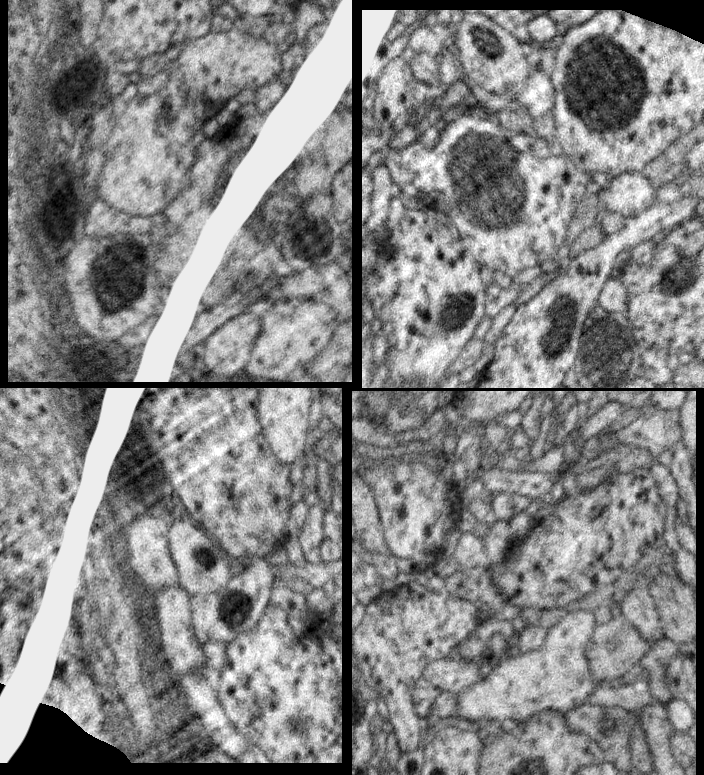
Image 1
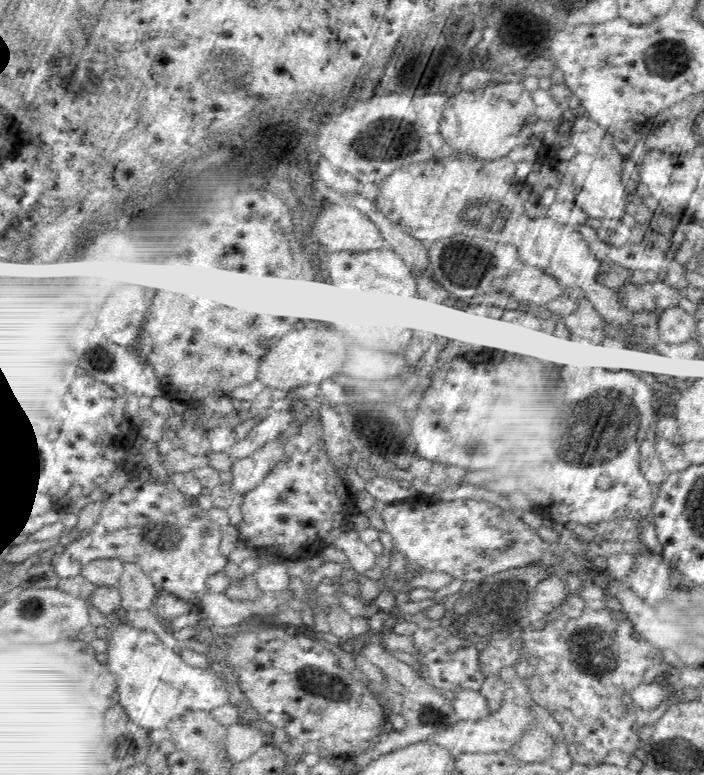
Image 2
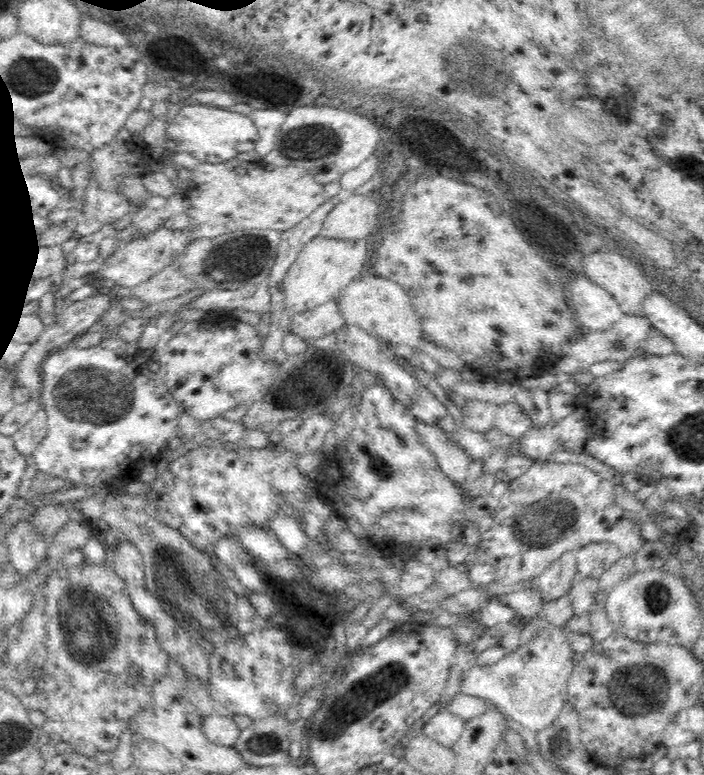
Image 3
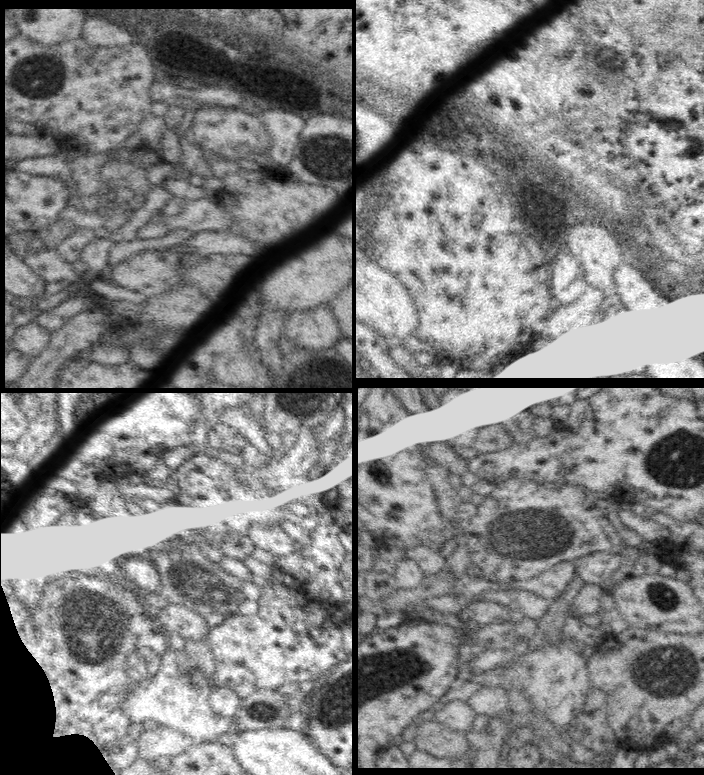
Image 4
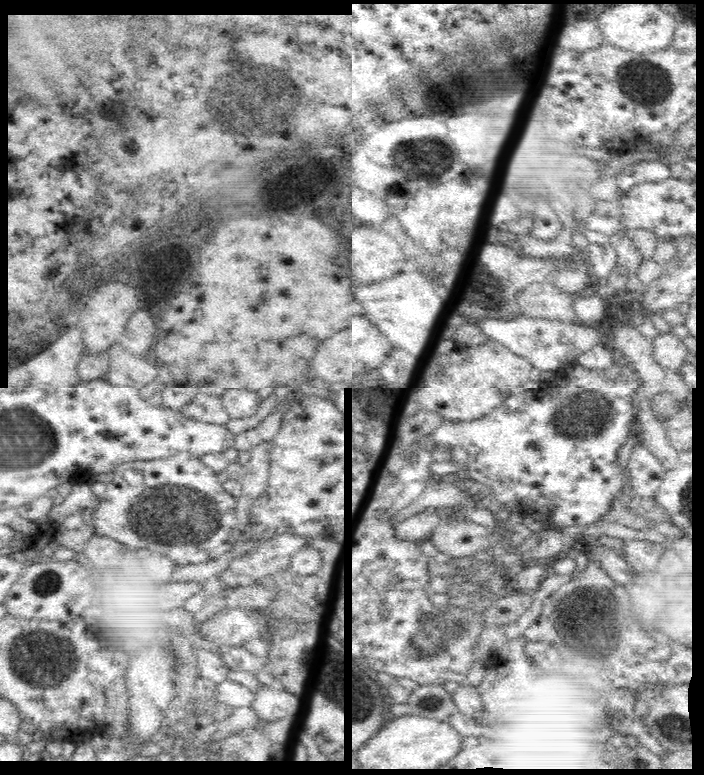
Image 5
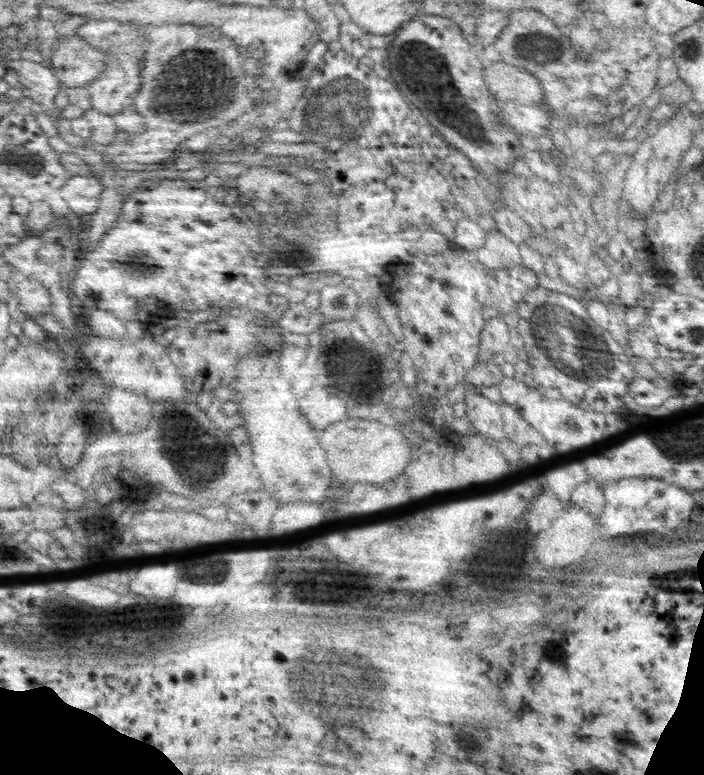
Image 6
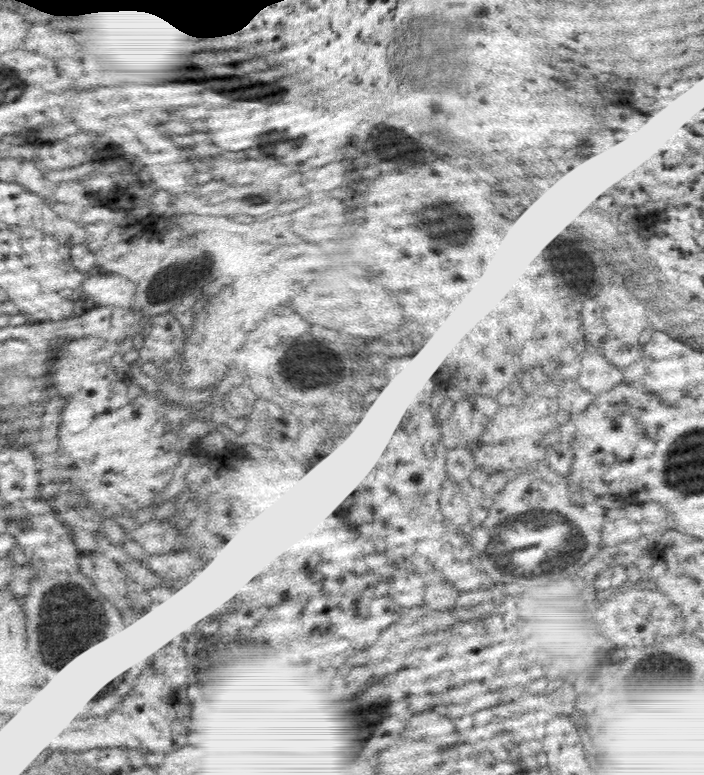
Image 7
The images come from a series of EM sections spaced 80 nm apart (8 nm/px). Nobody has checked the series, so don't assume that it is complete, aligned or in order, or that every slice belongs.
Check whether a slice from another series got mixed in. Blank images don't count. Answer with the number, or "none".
none

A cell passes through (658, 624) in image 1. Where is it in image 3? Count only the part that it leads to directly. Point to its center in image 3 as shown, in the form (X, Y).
(446, 730)

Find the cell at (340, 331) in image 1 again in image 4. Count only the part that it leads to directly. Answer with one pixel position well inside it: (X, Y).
(320, 329)

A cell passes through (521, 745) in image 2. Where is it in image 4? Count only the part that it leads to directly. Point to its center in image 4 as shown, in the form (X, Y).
(163, 742)

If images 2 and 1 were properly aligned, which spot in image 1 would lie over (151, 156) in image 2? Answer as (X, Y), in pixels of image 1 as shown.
(66, 460)

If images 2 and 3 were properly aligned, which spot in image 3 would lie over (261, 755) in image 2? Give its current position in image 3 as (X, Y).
(432, 747)

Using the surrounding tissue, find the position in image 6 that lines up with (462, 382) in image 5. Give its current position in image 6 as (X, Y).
(244, 359)

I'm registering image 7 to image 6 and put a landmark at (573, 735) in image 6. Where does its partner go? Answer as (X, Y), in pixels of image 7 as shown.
(696, 153)

